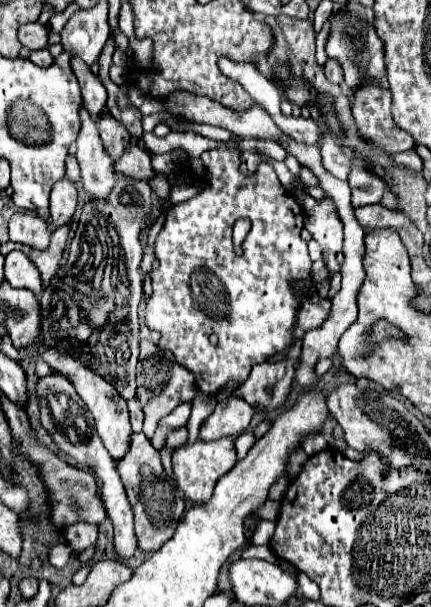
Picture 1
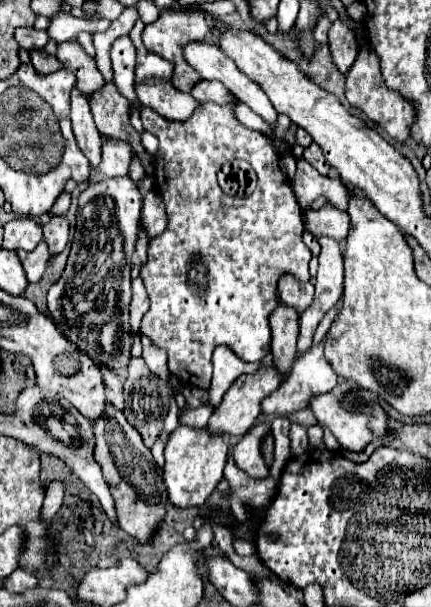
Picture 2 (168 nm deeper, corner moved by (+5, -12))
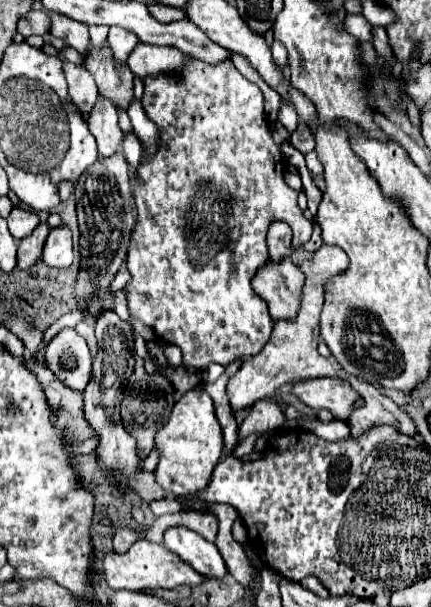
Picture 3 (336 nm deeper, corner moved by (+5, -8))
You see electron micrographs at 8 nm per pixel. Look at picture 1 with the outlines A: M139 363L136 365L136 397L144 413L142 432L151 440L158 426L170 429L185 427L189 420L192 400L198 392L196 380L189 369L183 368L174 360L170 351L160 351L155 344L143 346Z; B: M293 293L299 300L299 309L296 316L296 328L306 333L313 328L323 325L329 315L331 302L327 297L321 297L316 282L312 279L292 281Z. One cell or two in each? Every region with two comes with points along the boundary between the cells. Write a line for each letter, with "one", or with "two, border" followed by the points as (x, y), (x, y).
A: two, border (190, 402), (182, 401), (179, 403), (158, 422), (160, 424)
B: one

